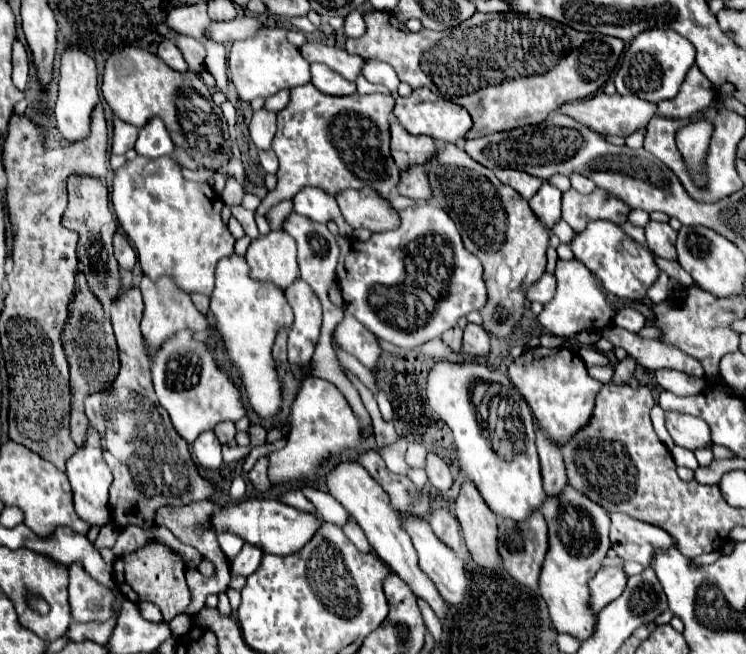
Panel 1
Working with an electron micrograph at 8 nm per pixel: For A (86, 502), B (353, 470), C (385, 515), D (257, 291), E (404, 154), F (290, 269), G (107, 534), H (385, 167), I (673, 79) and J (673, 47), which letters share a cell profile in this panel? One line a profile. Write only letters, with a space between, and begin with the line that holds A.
A
B C
D
E
F
G
H
I J

